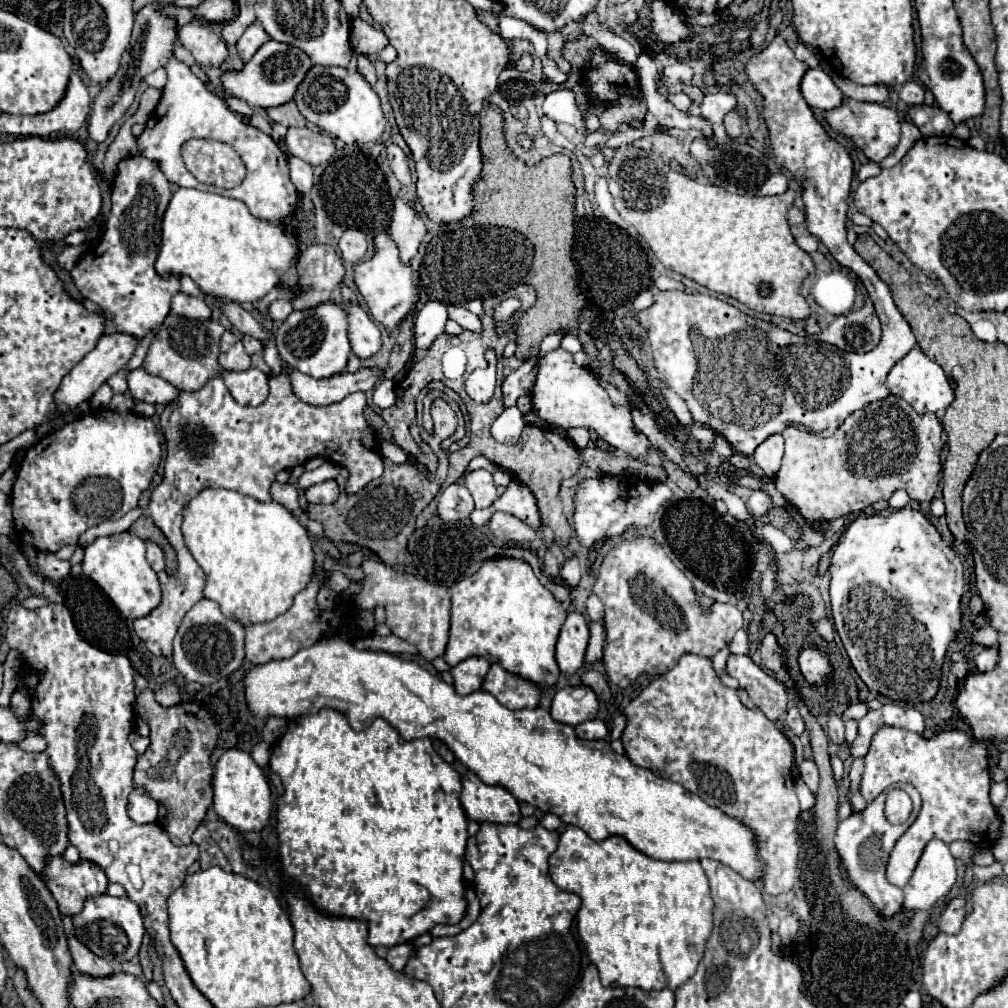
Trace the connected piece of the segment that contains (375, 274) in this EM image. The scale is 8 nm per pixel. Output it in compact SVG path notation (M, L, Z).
M381 232L375 238L373 258L367 262L359 262L355 266L355 284L357 284L357 290L361 292L361 296L365 298L373 320L381 322L385 328L391 328L391 330L397 326L399 320L403 320L407 316L409 310L413 310L413 306L417 304L417 298L419 298L419 290L415 288L415 284L411 280L411 266L401 264L397 246L393 244L393 238L387 232Z

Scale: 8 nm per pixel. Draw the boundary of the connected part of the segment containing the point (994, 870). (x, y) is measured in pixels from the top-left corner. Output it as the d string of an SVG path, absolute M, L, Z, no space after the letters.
M993 862L993 864L987 866L987 868L973 866L973 872L975 872L975 878L977 878L979 882L989 882L989 880L993 880L997 874L1003 872L1003 866L1001 866L999 862Z

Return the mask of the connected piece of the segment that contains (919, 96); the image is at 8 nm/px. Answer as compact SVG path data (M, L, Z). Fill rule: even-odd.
M905 82L899 90L899 98L905 104L923 104L923 96L925 96L925 88L917 82Z

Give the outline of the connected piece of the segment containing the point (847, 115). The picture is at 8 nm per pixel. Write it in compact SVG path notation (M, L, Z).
M847 98L843 106L833 108L833 110L827 112L827 122L837 134L853 138L857 148L861 148L863 154L873 162L885 160L889 154L895 152L895 148L899 144L899 118L897 118L897 112L893 108L883 106L883 104L857 102L857 100Z

